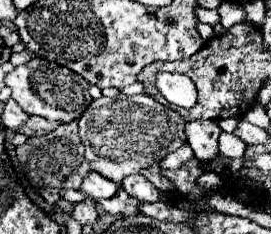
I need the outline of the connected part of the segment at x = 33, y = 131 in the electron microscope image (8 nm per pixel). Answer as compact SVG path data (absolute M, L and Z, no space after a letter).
M29 117L27 123L19 129L19 133L25 133L27 137L47 135L47 133L51 133L53 129L57 129L59 125L63 125L63 123L59 123L59 121L47 121L45 117Z

